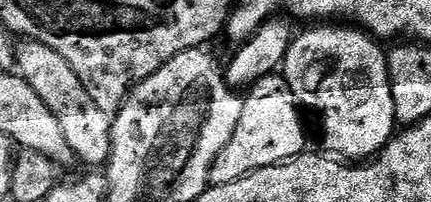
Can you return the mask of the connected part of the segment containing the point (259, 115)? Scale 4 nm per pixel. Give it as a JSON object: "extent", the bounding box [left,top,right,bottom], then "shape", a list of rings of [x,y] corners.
{"extent":[209,76,307,185],"shape":[[[283,76],[263,77],[246,90],[245,97],[233,139],[229,139],[229,143],[225,143],[225,151],[213,159],[213,167],[209,171],[211,185],[233,183],[265,167],[281,165],[304,152],[306,145],[303,144],[307,137],[303,134],[303,121],[299,118],[301,106]]]}

